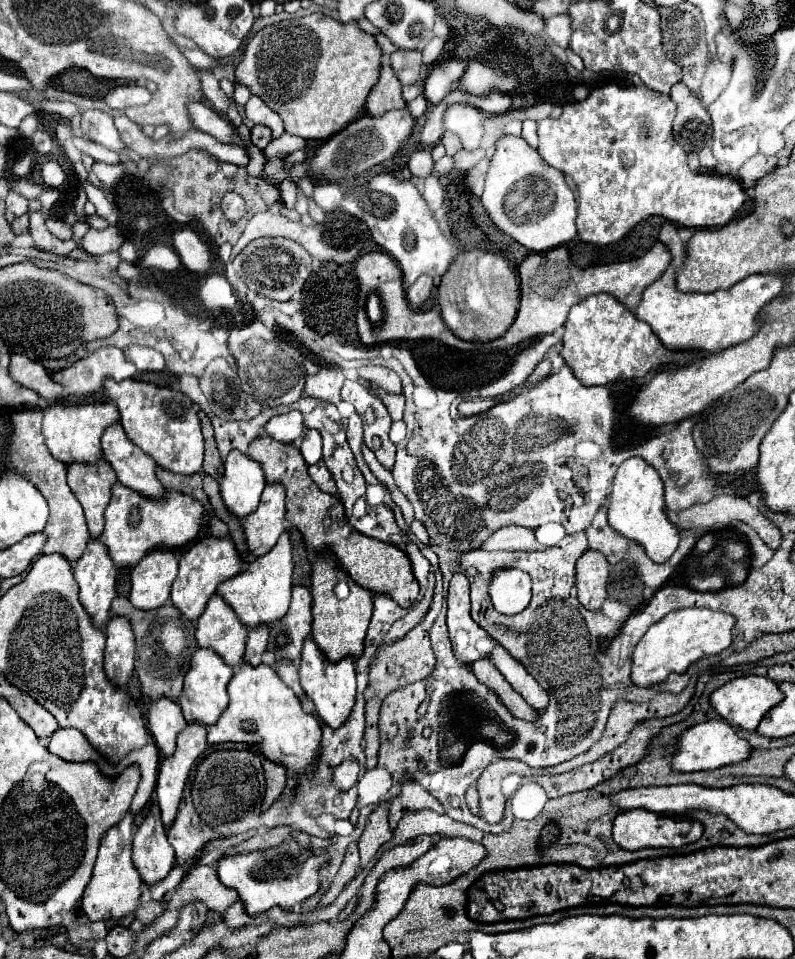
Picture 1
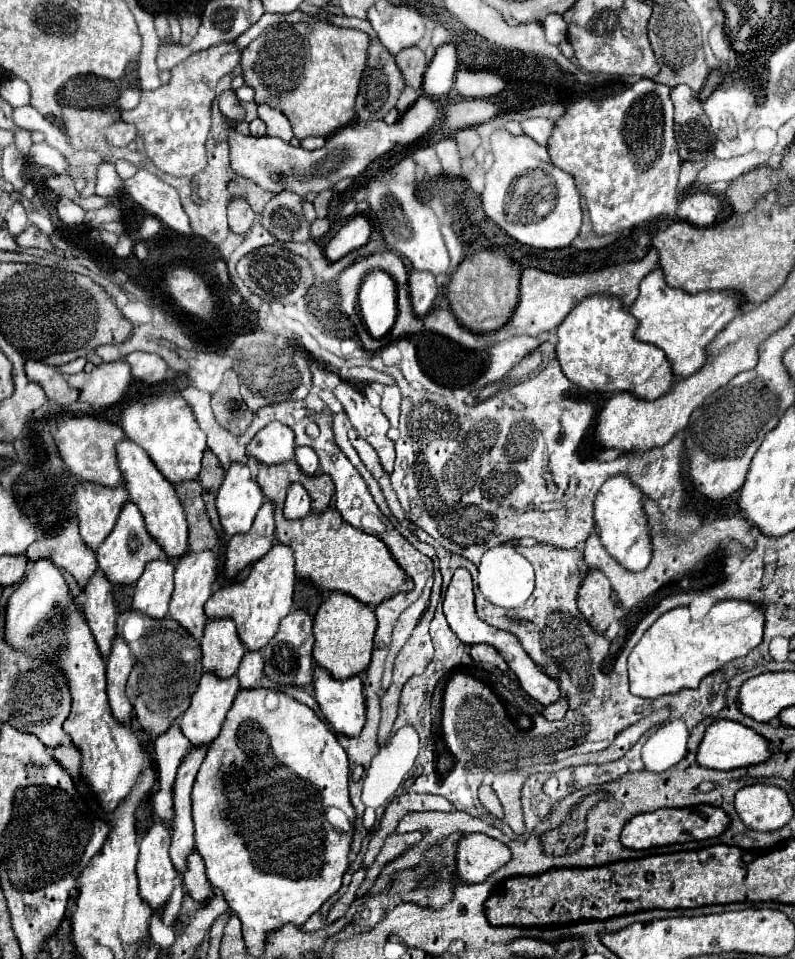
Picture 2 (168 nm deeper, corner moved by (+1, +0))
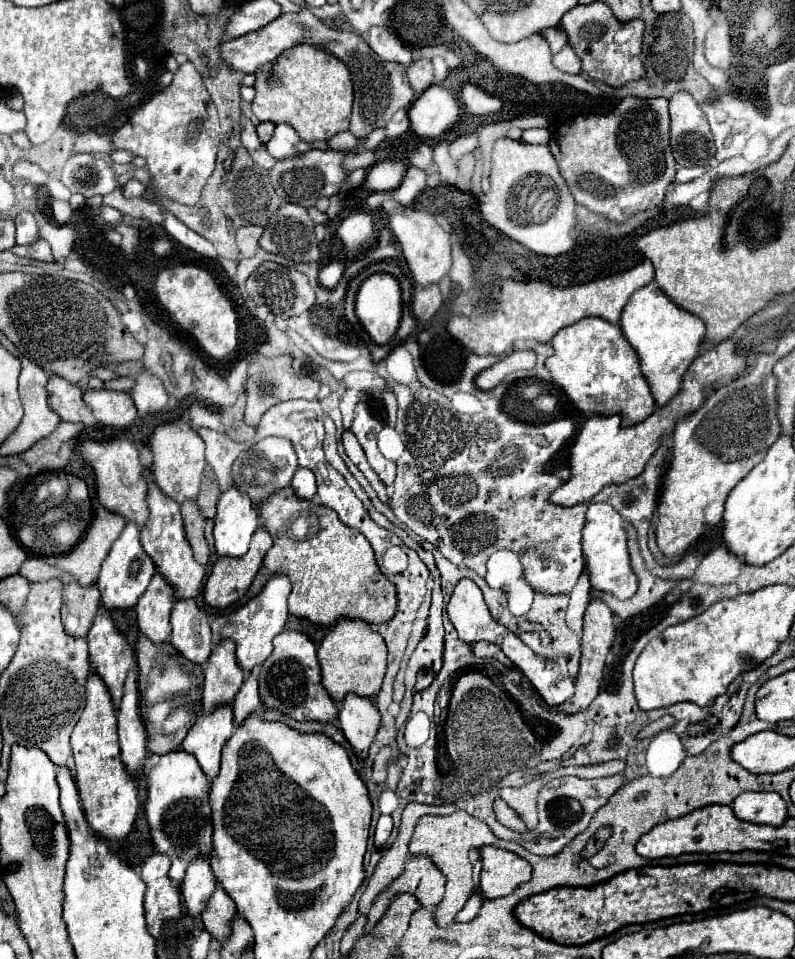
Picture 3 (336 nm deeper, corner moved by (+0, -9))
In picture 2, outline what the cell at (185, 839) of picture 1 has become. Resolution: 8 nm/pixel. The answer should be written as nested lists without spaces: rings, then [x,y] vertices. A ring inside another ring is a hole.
[[[192,853],[188,857],[188,871],[182,877],[186,891],[194,901],[206,903],[212,897],[212,885],[206,877],[206,865],[198,853]]]

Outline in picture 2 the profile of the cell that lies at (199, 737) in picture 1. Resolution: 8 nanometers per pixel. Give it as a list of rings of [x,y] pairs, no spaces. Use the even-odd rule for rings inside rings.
[[[192,749],[190,755],[186,755],[186,761],[178,769],[176,785],[174,785],[174,829],[172,829],[172,845],[170,845],[170,857],[178,873],[184,873],[188,867],[188,855],[196,851],[194,841],[194,821],[192,821],[192,783],[196,779],[196,773],[200,769],[200,763],[204,761],[206,749]]]

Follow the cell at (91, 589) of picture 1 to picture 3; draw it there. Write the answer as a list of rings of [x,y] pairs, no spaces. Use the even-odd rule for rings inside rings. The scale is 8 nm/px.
[[[99,604],[99,614],[87,634],[89,642],[89,662],[93,670],[107,684],[115,708],[123,696],[123,680],[131,666],[135,666],[133,646],[123,638],[123,634],[115,628],[109,612]]]

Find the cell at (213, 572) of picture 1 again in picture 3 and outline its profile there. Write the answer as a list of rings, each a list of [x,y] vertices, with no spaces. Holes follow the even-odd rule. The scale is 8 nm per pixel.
[[[181,598],[171,612],[171,638],[169,642],[191,662],[203,664],[211,654],[211,628],[209,616],[197,606],[195,598]]]

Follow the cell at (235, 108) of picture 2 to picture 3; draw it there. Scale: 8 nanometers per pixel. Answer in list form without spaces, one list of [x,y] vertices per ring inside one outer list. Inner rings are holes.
[[[247,116],[241,118],[241,142],[243,142],[243,146],[245,146],[247,150],[255,150],[255,148],[263,146],[263,142],[259,142],[259,138],[257,138],[257,134],[255,134],[253,122],[251,122]]]

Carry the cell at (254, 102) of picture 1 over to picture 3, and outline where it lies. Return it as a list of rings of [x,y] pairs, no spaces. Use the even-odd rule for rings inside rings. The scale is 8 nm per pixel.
[[[277,124],[271,140],[265,146],[267,146],[267,152],[275,160],[311,150],[311,146],[307,142],[301,142],[301,138],[297,136],[297,132],[289,124]]]

